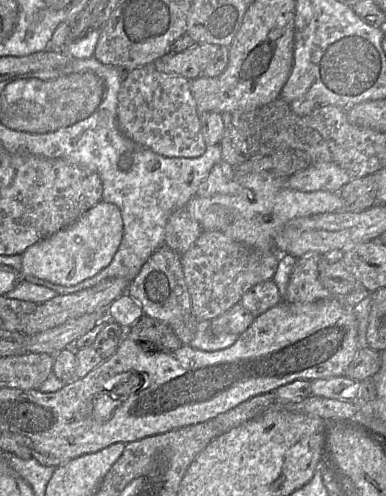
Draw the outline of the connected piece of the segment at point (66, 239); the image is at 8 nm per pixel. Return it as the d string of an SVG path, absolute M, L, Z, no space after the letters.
M101 201L72 224L27 248L22 258L25 274L62 286L89 279L112 261L123 236L121 211L115 204Z

